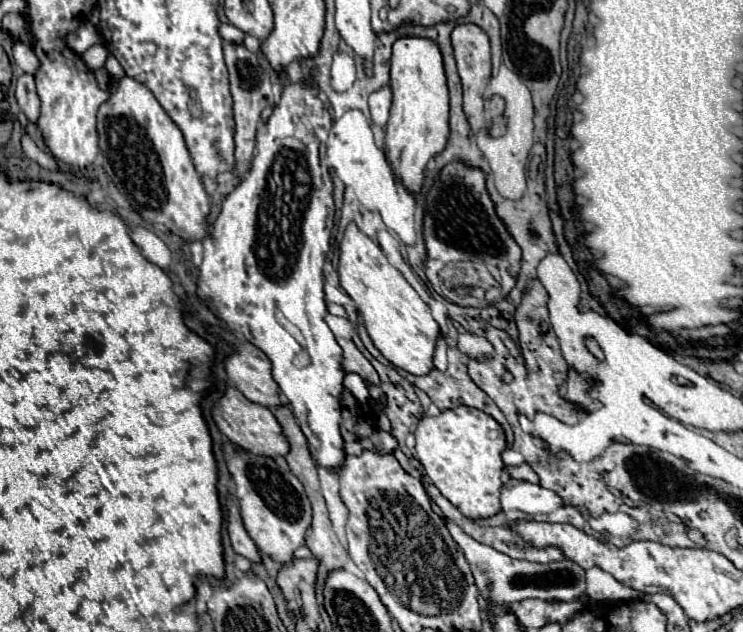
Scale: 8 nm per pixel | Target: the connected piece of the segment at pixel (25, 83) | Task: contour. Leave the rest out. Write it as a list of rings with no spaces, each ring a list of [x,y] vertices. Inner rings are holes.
[[[24,74],[18,78],[16,84],[16,100],[20,110],[26,114],[26,118],[36,124],[38,116],[40,116],[40,98],[36,94],[36,86],[34,86],[34,76]]]

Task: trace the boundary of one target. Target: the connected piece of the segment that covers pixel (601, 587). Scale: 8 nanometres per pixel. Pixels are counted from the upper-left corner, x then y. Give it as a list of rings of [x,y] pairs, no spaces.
[[[600,568],[586,570],[586,594],[594,598],[596,602],[614,602],[614,600],[640,600],[644,594],[634,592],[632,588],[626,588],[624,584],[618,584],[608,572],[602,572]]]

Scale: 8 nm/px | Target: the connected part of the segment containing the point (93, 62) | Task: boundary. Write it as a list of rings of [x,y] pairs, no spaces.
[[[94,44],[92,48],[88,48],[84,54],[82,54],[82,60],[86,62],[86,66],[90,70],[98,70],[106,64],[106,58],[108,58],[108,50],[104,48],[104,44]]]

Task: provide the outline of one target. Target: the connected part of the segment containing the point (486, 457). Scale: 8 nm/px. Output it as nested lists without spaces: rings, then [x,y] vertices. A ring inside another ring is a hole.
[[[458,406],[438,416],[420,418],[416,426],[416,458],[424,474],[466,518],[490,518],[500,512],[500,488],[504,462],[500,458],[506,448],[502,426],[476,408]]]

